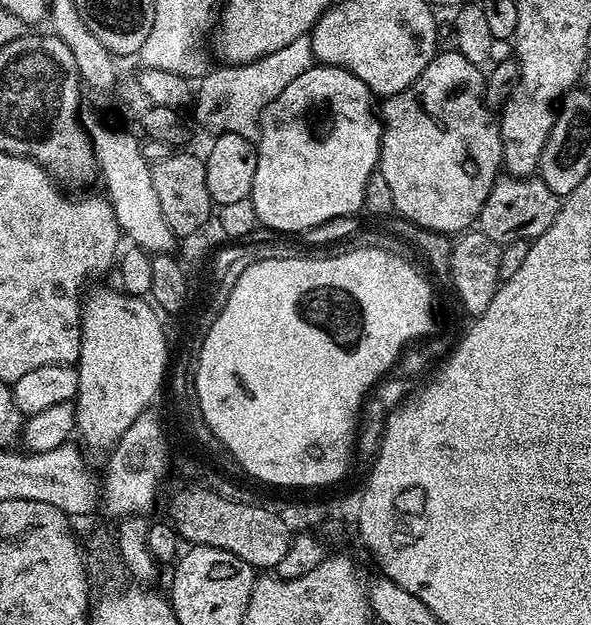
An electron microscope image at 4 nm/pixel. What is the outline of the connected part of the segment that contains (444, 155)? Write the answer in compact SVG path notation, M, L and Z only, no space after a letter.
M438 52L431 63L427 63L423 75L411 83L411 87L380 102L382 126L379 172L391 187L391 196L395 198L394 210L406 221L414 221L431 231L457 235L468 230L478 220L481 208L487 202L503 166L501 126L494 110L485 104L485 77L482 70L463 59L461 52L452 52Z

